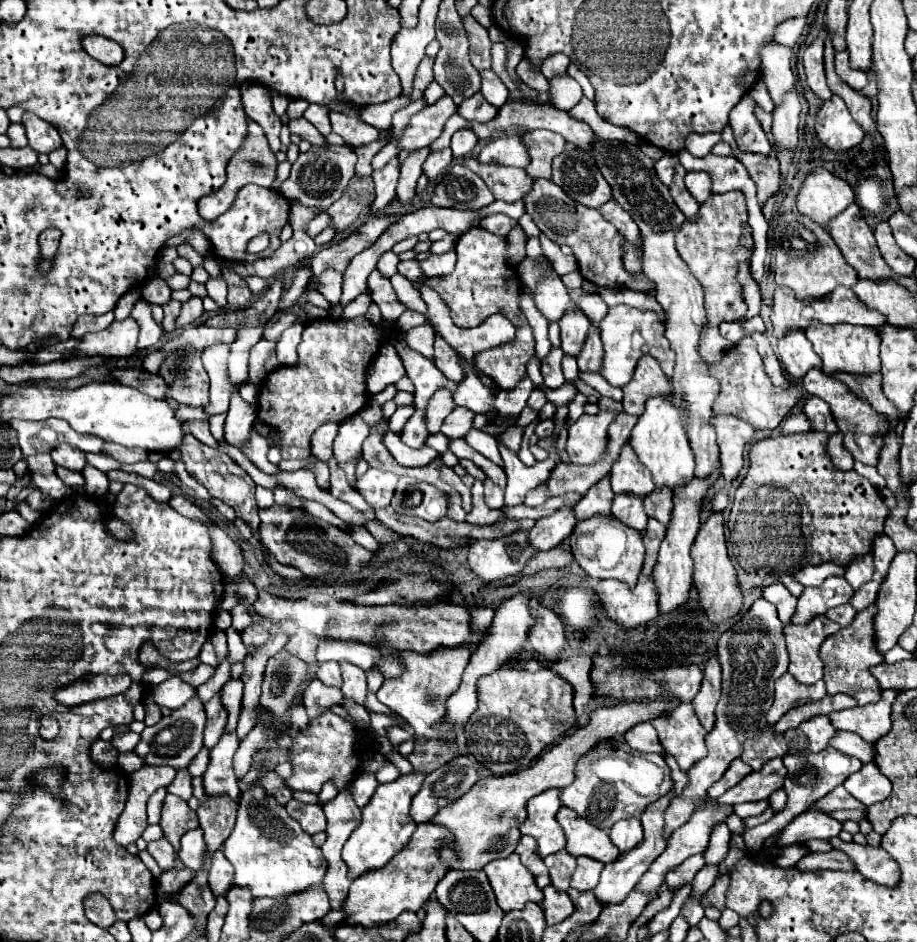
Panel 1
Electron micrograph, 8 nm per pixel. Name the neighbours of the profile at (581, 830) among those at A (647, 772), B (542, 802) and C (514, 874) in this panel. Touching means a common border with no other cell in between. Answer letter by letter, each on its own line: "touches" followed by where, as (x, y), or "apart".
A: touches (584, 818)
B: touches (561, 826)
C: apart

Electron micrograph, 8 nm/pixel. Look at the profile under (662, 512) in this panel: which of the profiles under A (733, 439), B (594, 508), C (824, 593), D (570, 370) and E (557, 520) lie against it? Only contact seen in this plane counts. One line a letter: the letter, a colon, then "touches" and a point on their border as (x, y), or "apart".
A: apart
B: apart
C: apart
D: apart
E: apart

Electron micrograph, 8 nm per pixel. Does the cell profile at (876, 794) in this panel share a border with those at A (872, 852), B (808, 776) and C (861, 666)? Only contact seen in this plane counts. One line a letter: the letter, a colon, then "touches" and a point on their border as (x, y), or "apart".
A: apart
B: touches (852, 773)
C: apart

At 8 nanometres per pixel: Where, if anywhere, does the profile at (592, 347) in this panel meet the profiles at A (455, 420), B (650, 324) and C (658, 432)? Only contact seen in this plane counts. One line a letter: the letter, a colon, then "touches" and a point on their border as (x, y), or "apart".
A: apart
B: touches (602, 347)
C: apart

